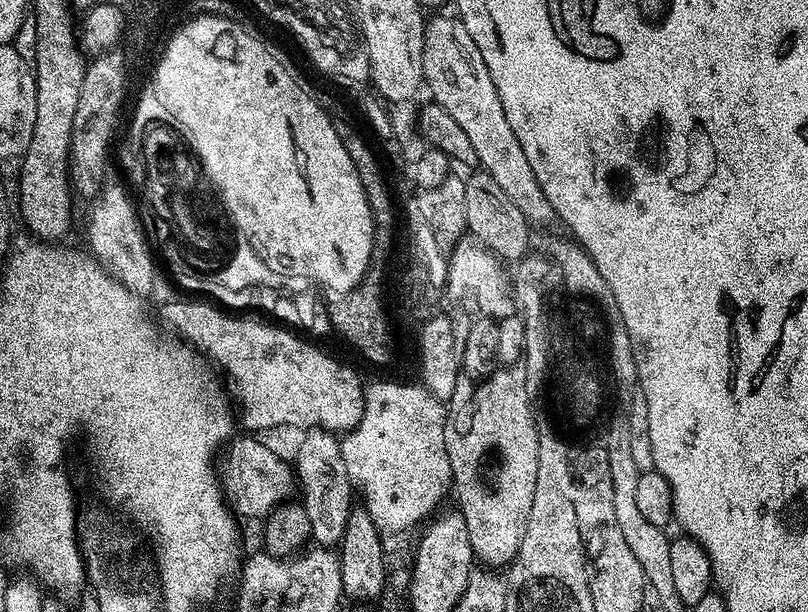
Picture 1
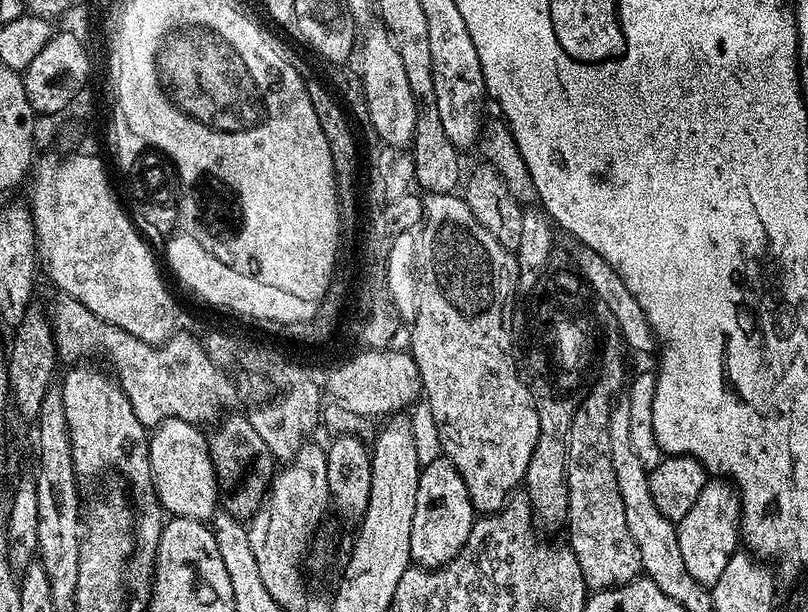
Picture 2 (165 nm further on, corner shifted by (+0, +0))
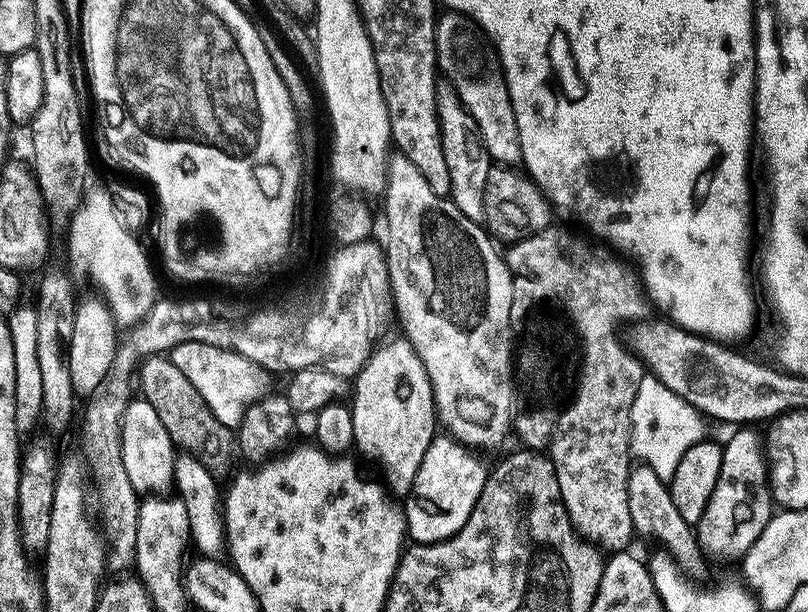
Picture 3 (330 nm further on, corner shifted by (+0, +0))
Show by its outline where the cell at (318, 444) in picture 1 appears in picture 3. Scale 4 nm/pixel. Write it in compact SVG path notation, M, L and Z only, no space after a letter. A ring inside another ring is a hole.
M182 342L170 351L175 366L194 384L198 393L213 411L214 418L228 428L239 429L250 405L265 395L266 372L242 354L207 345L205 342Z

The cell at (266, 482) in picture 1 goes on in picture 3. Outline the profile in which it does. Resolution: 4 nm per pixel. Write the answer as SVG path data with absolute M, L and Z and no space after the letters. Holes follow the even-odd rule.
M143 398L131 399L126 406L120 428L122 463L134 490L139 494L154 494L167 489L164 487L172 484L178 450L154 407Z

